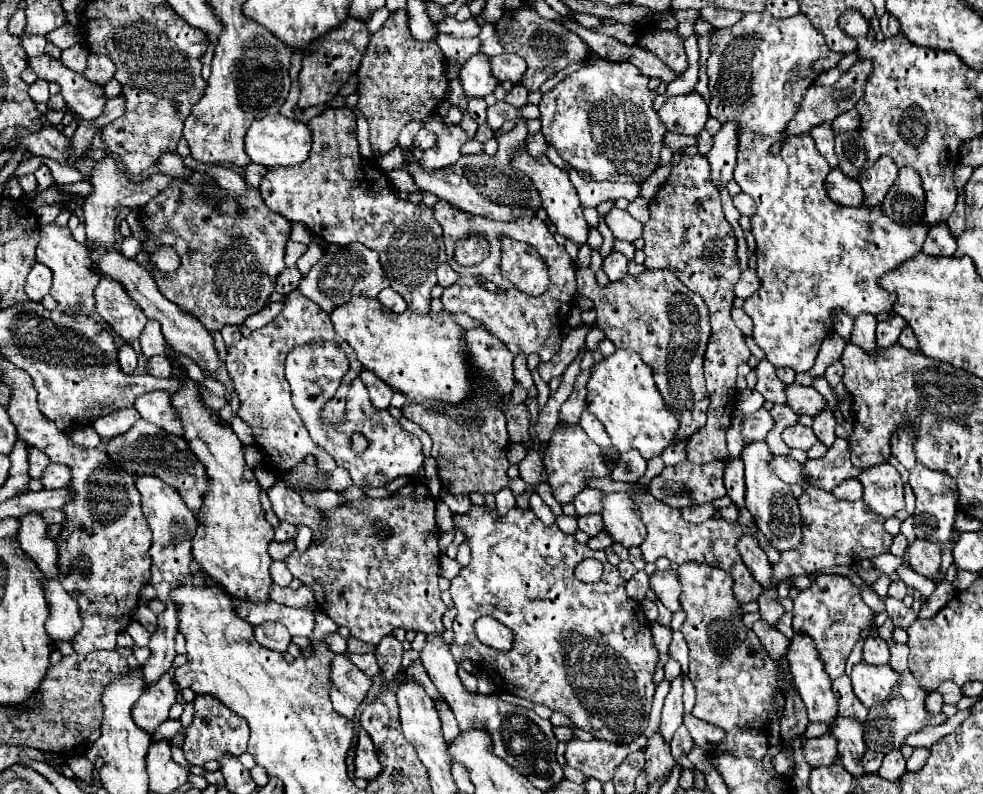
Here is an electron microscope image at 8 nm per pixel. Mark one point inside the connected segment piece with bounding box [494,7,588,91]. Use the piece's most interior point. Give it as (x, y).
(539, 42)

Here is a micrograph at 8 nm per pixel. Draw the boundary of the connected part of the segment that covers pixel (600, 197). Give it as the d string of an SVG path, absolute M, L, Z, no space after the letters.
M574 167L568 169L568 175L570 175L570 181L574 183L584 207L596 207L602 201L618 199L618 197L634 201L640 193L640 183L594 183L594 181L584 181L580 177L580 173L576 173Z

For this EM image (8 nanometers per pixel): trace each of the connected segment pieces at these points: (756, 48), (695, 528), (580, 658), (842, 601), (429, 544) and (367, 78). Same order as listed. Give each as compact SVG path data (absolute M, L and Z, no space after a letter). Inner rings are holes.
M768 11L764 13L752 13L752 15L746 15L740 19L738 25L734 25L732 29L720 29L720 31L714 31L712 37L710 37L710 57L708 57L708 89L710 89L710 115L716 117L720 123L726 123L726 121L738 121L740 125L740 133L738 133L738 163L736 163L736 169L734 169L734 179L736 183L742 187L744 193L752 195L752 199L756 201L756 215L752 215L750 223L752 223L752 235L758 243L756 247L756 257L758 257L758 277L762 281L762 287L744 301L744 311L748 313L748 317L752 319L754 323L754 341L758 343L760 349L764 349L766 353L766 359L776 365L776 367L790 367L794 369L796 373L800 371L808 371L814 361L816 361L816 355L820 351L820 343L832 333L832 319L830 319L830 313L832 309L836 307L842 307L848 315L856 317L858 313L866 311L866 313L872 313L872 315L878 315L882 311L888 311L892 307L892 303L896 301L894 295L886 293L880 285L878 285L878 279L896 269L900 263L904 263L906 259L910 259L912 255L916 255L920 249L922 249L922 243L926 239L926 233L928 233L928 227L926 225L912 225L912 227L904 227L904 225L898 225L894 223L892 219L888 219L880 207L846 207L846 205L838 205L834 201L828 199L826 195L826 189L824 189L824 179L830 171L830 165L826 163L826 159L818 153L818 149L814 147L814 141L810 135L796 135L796 137L788 137L782 151L778 155L770 153L770 147L772 143L784 139L784 127L786 123L792 119L792 115L796 113L806 89L816 81L816 77L822 73L822 71L828 71L832 67L836 67L836 63L842 59L842 55L836 55L832 51L828 51L826 47L826 41L824 41L824 35L820 35L820 31L816 31L816 27L812 27L812 23L808 23L808 17L798 13L790 19L776 19L772 15L768 15Z
M636 495L634 503L638 503L642 521L648 529L648 535L644 543L640 545L642 555L648 563L654 563L660 557L668 557L672 563L686 563L686 561L698 561L698 563L708 563L714 567L720 567L728 571L734 577L734 595L740 601L740 605L756 601L758 595L762 593L762 587L754 581L752 573L748 567L742 563L742 557L736 551L736 541L738 537L746 533L754 533L752 527L742 527L740 523L726 523L724 519L708 519L704 523L688 523L680 517L678 509L668 507L666 503L654 499L652 495Z
M472 505L470 513L454 513L454 527L466 535L466 545L472 551L472 561L460 569L452 579L450 595L458 609L454 619L454 641L450 645L452 657L460 663L470 659L480 671L512 695L524 697L532 703L546 705L574 721L576 727L590 731L596 739L614 743L632 743L638 739L646 725L654 695L654 669L658 663L656 649L652 647L652 633L642 607L628 597L626 579L618 567L610 565L606 553L588 549L578 543L574 535L566 535L558 525L544 525L534 511L512 507L506 515L490 511L486 505ZM594 557L604 565L598 583L582 583L574 577L578 561ZM482 615L492 615L514 633L510 651L498 651L480 643L474 633L474 621Z
M828 573L818 575L810 585L810 589L798 593L798 597L794 599L792 613L794 613L794 623L792 623L794 631L804 631L814 639L830 679L844 675L846 659L852 647L860 639L860 633L868 629L876 617L874 611L862 601L860 591L846 577L828 575Z
M422 481L406 483L396 493L382 499L354 499L324 511L324 535L318 543L310 543L306 551L294 549L284 559L288 571L312 589L316 605L336 623L348 627L350 635L364 643L378 645L380 639L396 627L422 631L426 635L442 635L442 615L446 611L440 599L440 549L438 549L436 503Z
M392 11L380 31L370 37L370 45L362 59L358 77L358 105L370 125L370 145L372 151L388 153L398 145L398 133L410 121L426 121L448 93L446 57L438 47L436 39L432 43L420 43L408 35L408 11Z

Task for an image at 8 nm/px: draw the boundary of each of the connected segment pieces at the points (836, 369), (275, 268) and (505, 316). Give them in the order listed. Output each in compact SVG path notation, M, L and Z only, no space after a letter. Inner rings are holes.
M834 363L834 365L830 365L830 367L826 369L824 377L828 379L830 387L834 387L836 383L840 383L840 381L842 381L842 369L844 369L844 365L842 365L842 363Z
M194 173L188 179L172 181L160 195L140 209L140 219L150 233L150 241L172 245L182 265L176 273L154 273L158 289L172 303L192 313L208 331L218 331L226 323L240 325L258 313L274 291L274 281L284 265L284 243L290 239L288 219L268 211L256 187L248 185L246 195L234 197L244 215L220 215L212 195L230 195L210 173Z
M438 199L438 203L432 207L436 221L440 223L440 227L444 229L444 241L446 241L446 253L448 253L448 263L450 267L460 275L460 279L446 287L442 293L442 305L446 311L450 313L466 313L468 317L472 317L474 321L478 321L490 335L496 335L496 339L500 339L508 351L512 351L512 355L538 355L540 361L550 361L556 351L560 349L562 343L562 325L568 317L568 311L572 307L574 295L576 295L576 267L572 257L566 253L564 245L558 245L554 241L554 235L548 231L546 223L538 223L534 219L516 219L512 223L504 223L504 221L492 221L492 219L484 219L480 215L468 215L464 211L460 211L458 207L452 207L452 203L448 203L446 199ZM464 235L484 235L488 239L490 245L490 259L476 263L472 267L464 267L460 263L454 261L454 251L456 251L456 243L460 239L464 239ZM500 237L512 237L516 241L524 241L530 247L534 247L542 261L548 265L550 271L550 287L546 293L532 297L520 289L516 289L514 285L510 285L502 275L500 275L500 267L496 261L500 255ZM476 277L484 277L490 279L492 283L496 283L498 291L492 293L484 287L478 285Z

